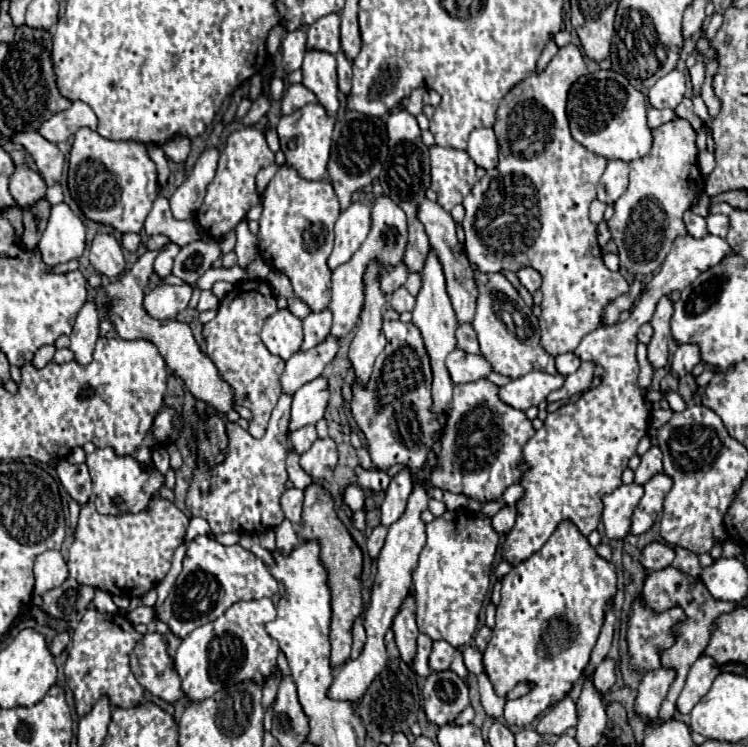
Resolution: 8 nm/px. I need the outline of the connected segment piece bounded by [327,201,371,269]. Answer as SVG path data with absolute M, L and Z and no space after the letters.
M353 201L345 211L341 211L335 223L335 247L327 261L331 269L347 263L351 255L359 249L371 227L371 205L367 201Z

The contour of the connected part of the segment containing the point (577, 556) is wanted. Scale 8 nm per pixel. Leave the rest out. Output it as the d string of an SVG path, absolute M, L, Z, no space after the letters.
M561 523L537 553L501 579L497 623L483 653L485 673L499 697L505 697L517 683L531 685L527 695L505 703L507 725L531 725L537 715L571 691L589 663L615 585L615 565L601 559L573 523Z

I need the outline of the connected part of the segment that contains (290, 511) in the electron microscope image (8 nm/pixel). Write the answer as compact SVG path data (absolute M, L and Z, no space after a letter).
M287 489L283 493L283 511L285 511L285 517L295 525L295 529L299 531L301 527L301 511L303 511L303 491L301 489Z

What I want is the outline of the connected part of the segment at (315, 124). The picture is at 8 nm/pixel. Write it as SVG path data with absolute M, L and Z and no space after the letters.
M307 103L299 111L293 111L291 115L283 115L277 133L281 141L281 149L287 155L287 163L309 181L323 179L327 173L327 161L329 161L329 147L331 147L331 135L335 127L335 117L329 117L327 111L319 103Z

